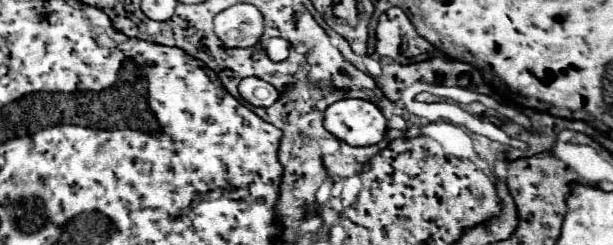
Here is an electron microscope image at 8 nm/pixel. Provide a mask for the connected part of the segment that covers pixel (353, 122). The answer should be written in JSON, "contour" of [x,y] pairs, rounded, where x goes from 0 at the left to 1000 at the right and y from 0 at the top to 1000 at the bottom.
{"contour":[[[553,408],[530,449],[527,514],[569,596],[605,596],[625,563],[631,490],[622,449],[599,408]]]}

